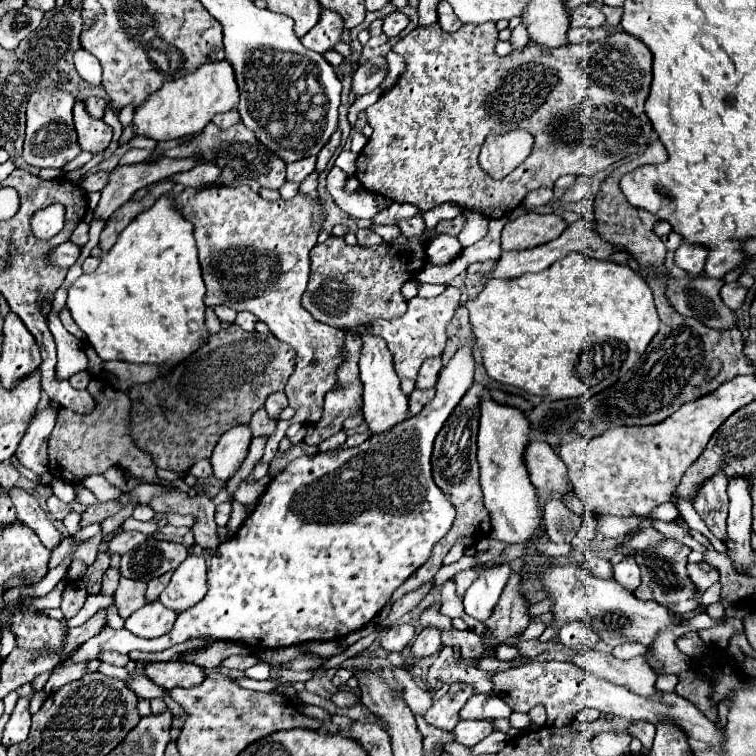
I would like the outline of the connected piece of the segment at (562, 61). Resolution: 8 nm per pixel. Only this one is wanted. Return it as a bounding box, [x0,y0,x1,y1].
[355,22,653,218]

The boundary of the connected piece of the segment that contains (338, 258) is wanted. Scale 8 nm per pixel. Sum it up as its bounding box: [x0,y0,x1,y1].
[301,214,465,330]

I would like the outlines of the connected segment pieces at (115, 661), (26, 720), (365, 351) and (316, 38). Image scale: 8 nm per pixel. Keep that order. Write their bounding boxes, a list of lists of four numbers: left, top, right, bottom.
[[99,650,129,667],[3,698,31,746],[355,330,409,434],[301,10,343,54]]

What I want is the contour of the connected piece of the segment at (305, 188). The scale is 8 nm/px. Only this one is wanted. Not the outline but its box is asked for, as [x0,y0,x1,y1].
[299,169,319,200]

